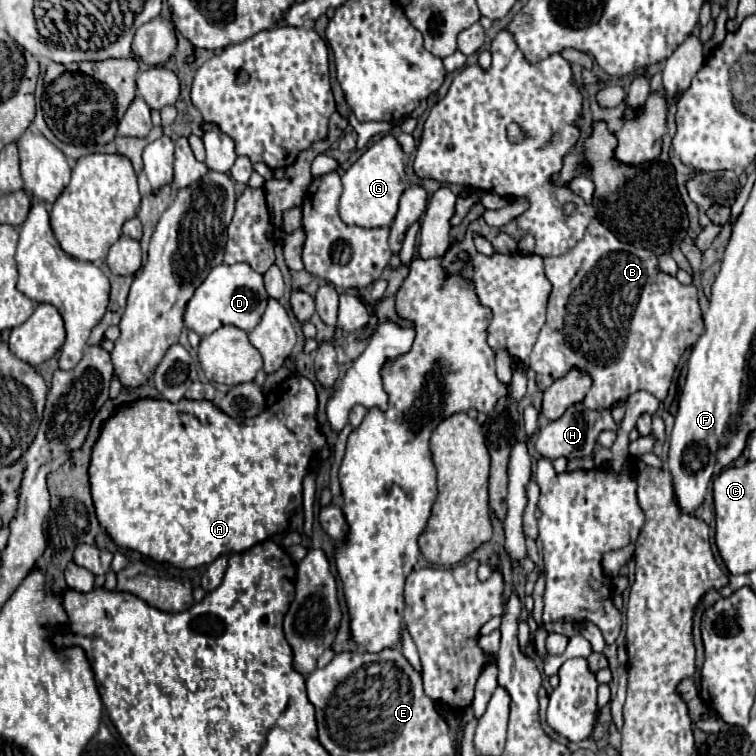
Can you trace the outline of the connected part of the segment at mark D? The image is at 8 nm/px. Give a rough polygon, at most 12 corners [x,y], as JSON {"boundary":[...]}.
{"boundary":[[218,264],[184,322],[200,336],[224,324],[250,332],[268,304],[248,264]]}

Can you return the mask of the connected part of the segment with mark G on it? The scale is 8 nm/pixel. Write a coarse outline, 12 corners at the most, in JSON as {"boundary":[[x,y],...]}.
{"boundary":[[392,134],[341,176],[340,218],[390,226],[408,184]]}

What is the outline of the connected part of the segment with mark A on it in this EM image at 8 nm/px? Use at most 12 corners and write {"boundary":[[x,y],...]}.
{"boundary":[[290,374],[254,418],[138,400],[92,450],[110,538],[178,568],[288,530],[330,456]]}

